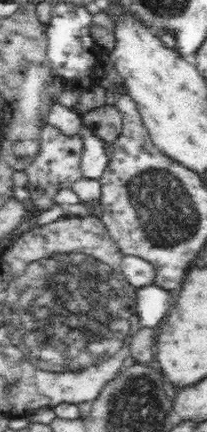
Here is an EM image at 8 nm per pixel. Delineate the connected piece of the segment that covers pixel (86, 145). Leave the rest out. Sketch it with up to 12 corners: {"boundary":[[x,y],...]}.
{"boundary":[[96,125],[79,131],[80,169],[100,178],[110,163]]}

